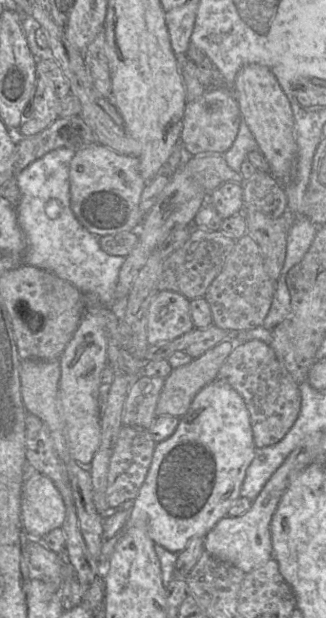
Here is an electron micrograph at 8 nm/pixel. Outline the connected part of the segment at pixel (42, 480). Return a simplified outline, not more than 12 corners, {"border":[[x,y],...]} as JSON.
{"border":[[53,481],[24,483],[25,533],[43,538],[62,527],[66,506]]}

